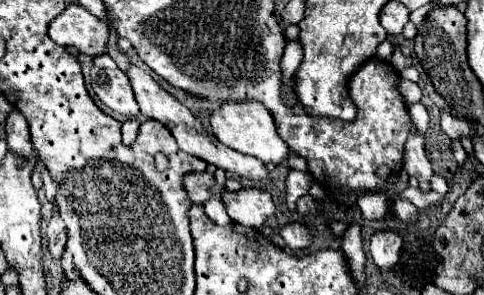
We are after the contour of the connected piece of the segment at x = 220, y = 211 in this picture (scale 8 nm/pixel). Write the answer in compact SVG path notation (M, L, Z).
M213 195L211 199L207 199L203 207L205 207L205 213L211 217L213 223L217 223L217 225L229 225L229 223L233 223L233 219L229 217L227 207L225 207L221 195Z

